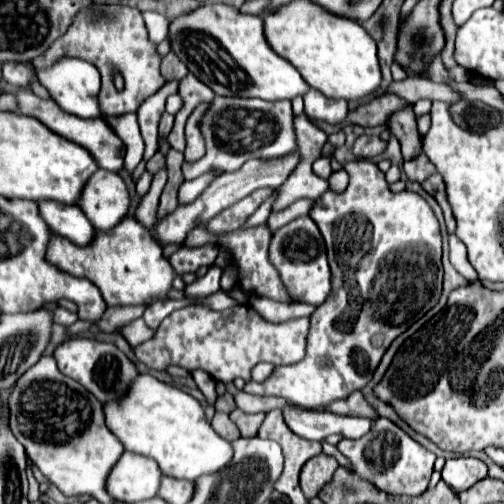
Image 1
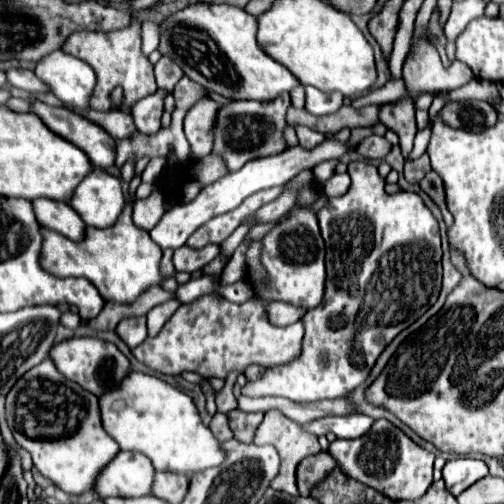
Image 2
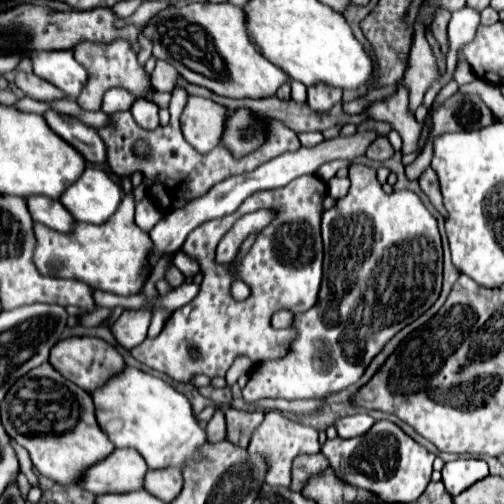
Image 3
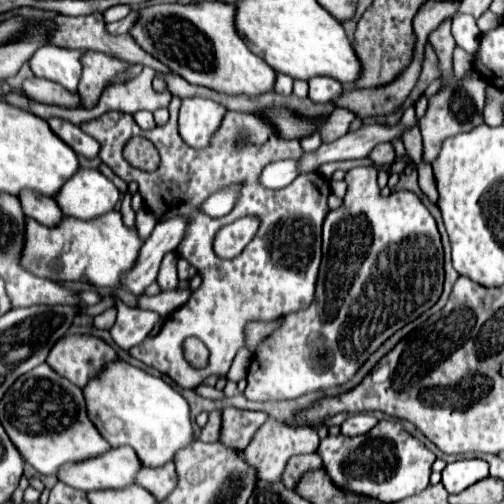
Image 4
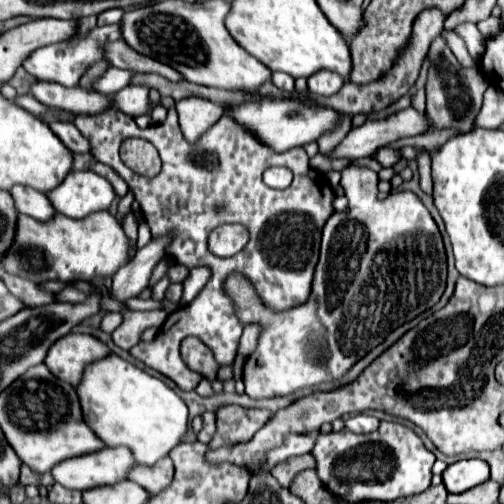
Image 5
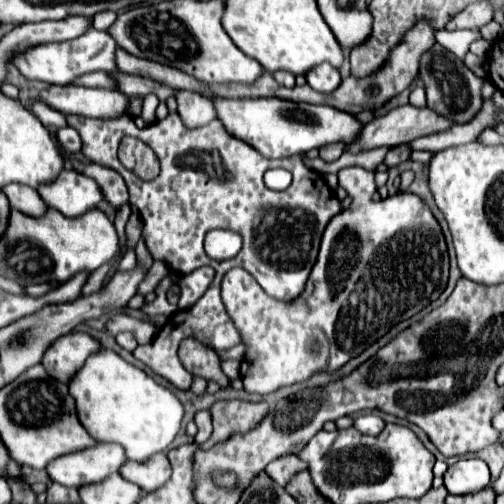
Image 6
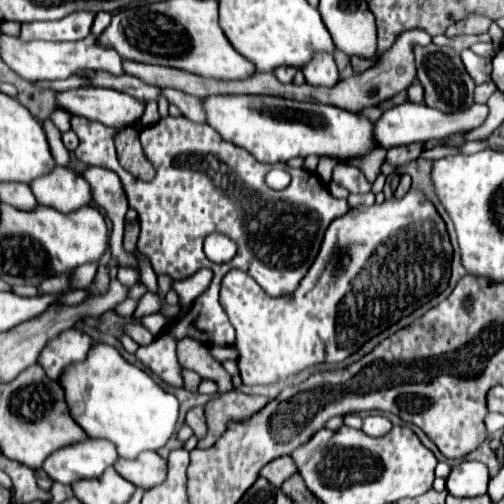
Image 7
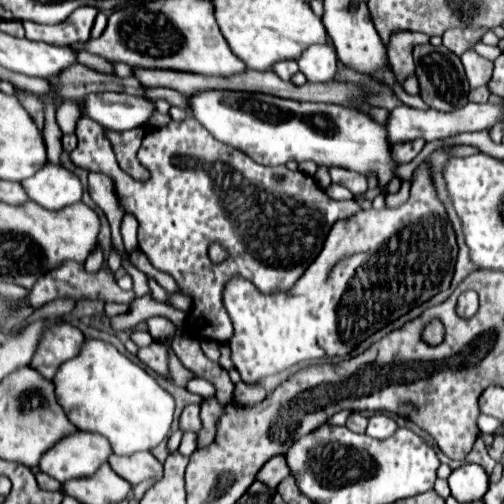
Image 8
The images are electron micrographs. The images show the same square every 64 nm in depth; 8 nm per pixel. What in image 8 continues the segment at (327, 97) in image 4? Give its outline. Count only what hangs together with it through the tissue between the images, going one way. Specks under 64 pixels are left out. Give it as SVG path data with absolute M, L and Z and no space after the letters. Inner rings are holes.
M314 44L300 56L300 72L308 82L332 82L336 78L336 52L332 44Z

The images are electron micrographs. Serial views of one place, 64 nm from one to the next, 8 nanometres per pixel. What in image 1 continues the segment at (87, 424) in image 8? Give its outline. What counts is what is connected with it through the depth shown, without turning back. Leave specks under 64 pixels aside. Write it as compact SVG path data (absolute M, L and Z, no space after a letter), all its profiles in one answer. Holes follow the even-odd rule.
M138 374L124 400L104 404L104 416L108 430L122 440L126 450L154 458L162 474L172 478L196 480L202 474L218 472L232 458L230 442L212 430L200 402L150 374Z

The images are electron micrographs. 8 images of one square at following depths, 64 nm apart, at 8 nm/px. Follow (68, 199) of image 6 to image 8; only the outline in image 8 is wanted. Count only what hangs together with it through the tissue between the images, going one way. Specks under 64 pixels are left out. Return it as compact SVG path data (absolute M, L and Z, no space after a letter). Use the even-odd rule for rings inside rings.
M52 162L44 164L36 176L30 176L20 184L38 206L42 206L42 202L66 202L66 186L82 186L72 172Z

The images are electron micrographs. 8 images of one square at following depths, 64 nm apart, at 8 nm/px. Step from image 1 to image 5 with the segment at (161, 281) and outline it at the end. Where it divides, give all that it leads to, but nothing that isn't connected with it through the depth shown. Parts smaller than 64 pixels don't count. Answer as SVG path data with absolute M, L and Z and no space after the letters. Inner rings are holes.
M56 212L52 220L38 222L30 216L18 214L16 226L16 244L8 248L8 256L4 256L4 270L14 276L26 276L26 280L46 282L76 282L76 280L94 280L108 278L128 262L128 236L122 226L110 212L96 212L92 216L74 220Z

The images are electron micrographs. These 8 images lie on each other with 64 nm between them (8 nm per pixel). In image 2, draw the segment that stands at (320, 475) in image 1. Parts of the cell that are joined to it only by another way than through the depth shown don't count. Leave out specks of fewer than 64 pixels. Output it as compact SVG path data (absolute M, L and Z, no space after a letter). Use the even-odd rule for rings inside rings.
M326 452L306 456L296 468L296 486L300 496L310 496L310 490L314 488L314 484L324 480L334 466L336 466L334 458Z

